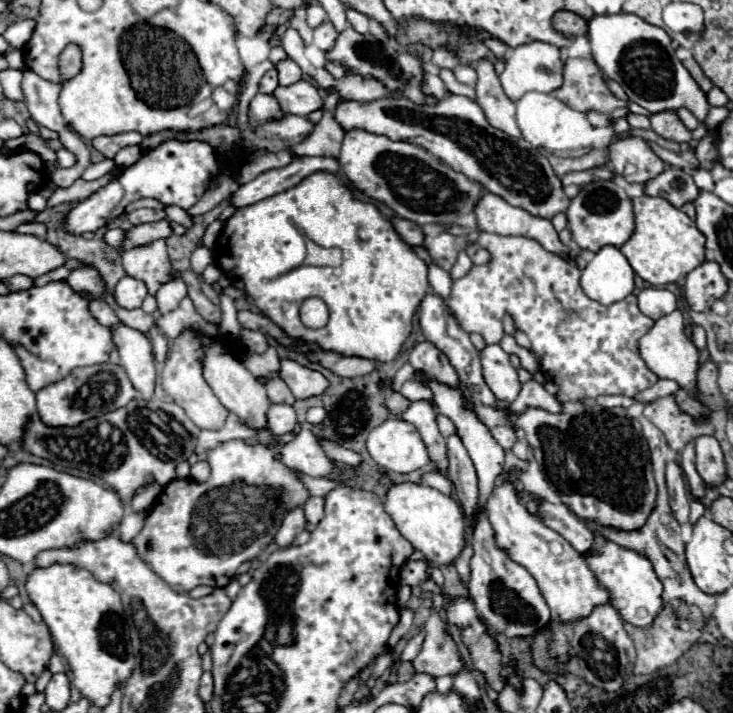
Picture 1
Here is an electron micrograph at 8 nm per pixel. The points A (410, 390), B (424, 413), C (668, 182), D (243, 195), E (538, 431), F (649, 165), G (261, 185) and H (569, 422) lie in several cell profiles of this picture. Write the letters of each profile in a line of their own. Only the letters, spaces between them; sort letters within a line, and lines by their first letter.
A
B
C
D G
E H
F

